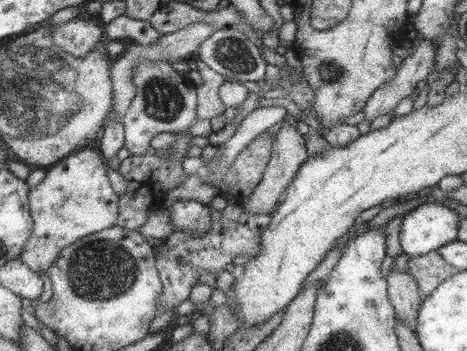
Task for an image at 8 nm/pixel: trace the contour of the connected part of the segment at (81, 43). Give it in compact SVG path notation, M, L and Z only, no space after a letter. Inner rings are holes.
M88 16L77 17L56 25L53 30L54 43L70 55L90 55L102 39L102 29Z

